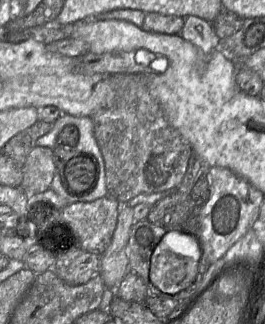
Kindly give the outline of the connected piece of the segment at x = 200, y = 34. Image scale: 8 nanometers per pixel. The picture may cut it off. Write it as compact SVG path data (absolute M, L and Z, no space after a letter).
M197 16L185 17L180 35L195 45L204 55L220 49L221 40L215 33L212 22Z

